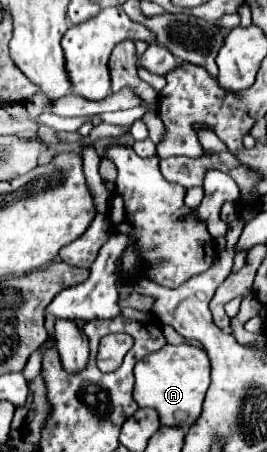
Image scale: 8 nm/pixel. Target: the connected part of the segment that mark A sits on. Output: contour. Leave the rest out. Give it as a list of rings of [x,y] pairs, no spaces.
[[[187,342],[179,346],[167,344],[135,364],[133,398],[139,406],[155,408],[165,426],[191,426],[201,414],[203,398],[209,388],[209,372],[209,356],[199,346]]]

